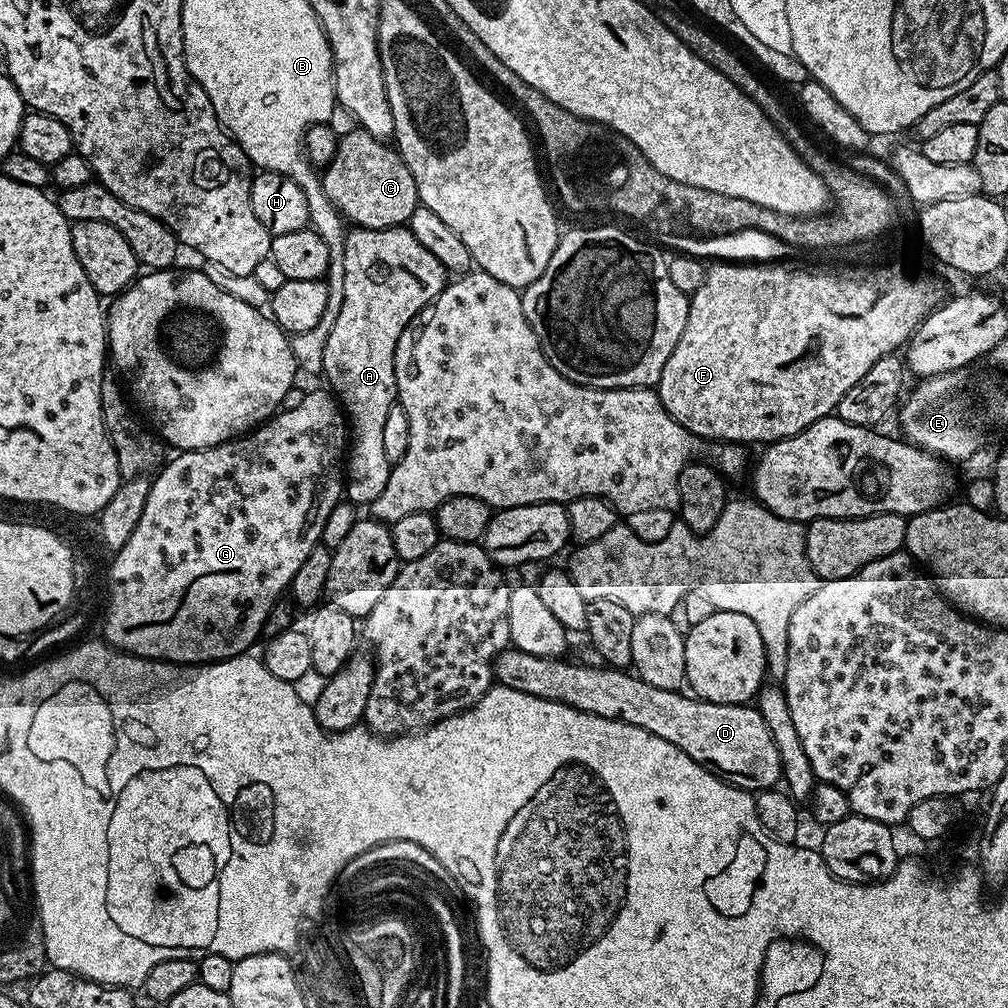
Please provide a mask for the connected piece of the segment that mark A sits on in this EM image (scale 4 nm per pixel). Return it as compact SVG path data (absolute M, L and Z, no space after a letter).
M407 227L399 228L357 228L348 232L346 258L344 259L344 297L338 300L334 326L330 338L326 338L323 379L328 379L327 387L340 401L350 425L350 455L346 460L346 500L353 506L370 506L386 482L390 482L392 466L386 458L382 433L386 417L397 404L396 395L396 347L408 328L408 323L416 315L423 313L443 290L446 283L446 269Z

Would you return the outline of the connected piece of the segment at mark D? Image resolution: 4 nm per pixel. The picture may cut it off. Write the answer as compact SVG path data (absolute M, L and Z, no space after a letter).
M509 646L496 658L494 665L494 680L495 683L502 688L518 690L519 692L525 692L526 694L537 696L543 700L553 700L559 704L568 704L570 707L578 709L579 712L594 714L595 716L601 716L602 718L610 718L611 720L622 722L623 724L638 726L642 730L650 730L650 734L658 734L658 738L666 738L666 742L678 746L678 750L682 750L690 758L694 758L694 762L698 762L701 768L706 768L710 772L715 772L717 776L727 780L732 787L742 788L745 792L751 792L753 794L757 792L765 792L768 788L775 788L781 783L782 777L780 774L780 755L778 754L778 746L774 746L774 738L770 734L770 726L766 726L766 722L762 718L759 707L749 706L748 704L715 704L709 700L699 699L692 694L684 696L685 693L683 691L658 689L656 686L644 682L637 674L633 674L631 671L622 668L609 668L607 666L599 667L600 668L591 668L588 664L571 664L571 662L568 661L568 658L553 658L550 656L526 654L522 650Z

